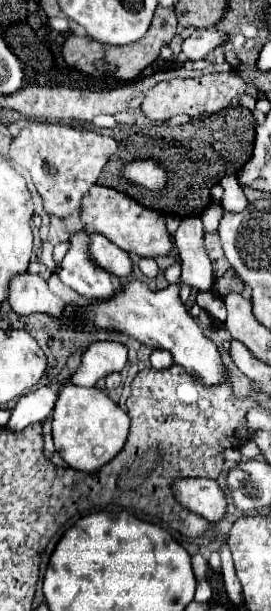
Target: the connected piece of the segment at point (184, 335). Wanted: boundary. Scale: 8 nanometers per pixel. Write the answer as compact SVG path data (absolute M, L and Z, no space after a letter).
M134 281L122 289L122 293L116 293L114 299L108 301L92 301L88 307L66 307L66 315L74 319L76 325L86 327L94 323L98 329L114 329L120 333L126 333L140 343L152 347L152 349L164 349L172 353L174 365L180 365L190 373L194 379L206 383L206 385L218 385L228 381L228 369L224 367L224 361L220 357L220 351L214 341L210 341L198 323L192 319L192 315L186 311L184 303L178 297L178 283L160 289L150 291L144 283Z

